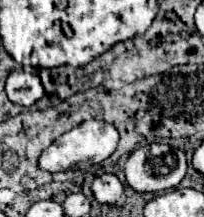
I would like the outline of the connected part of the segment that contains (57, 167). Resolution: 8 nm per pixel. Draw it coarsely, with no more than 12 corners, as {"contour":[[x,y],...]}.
{"contour":[[83,121],[39,157],[45,171],[105,161],[119,131],[105,121]]}

